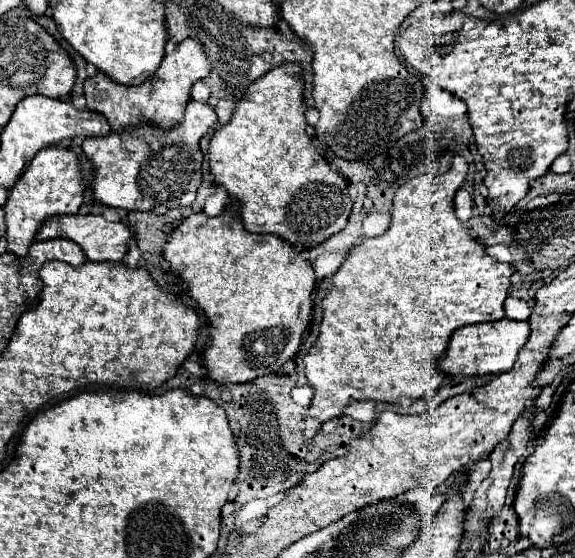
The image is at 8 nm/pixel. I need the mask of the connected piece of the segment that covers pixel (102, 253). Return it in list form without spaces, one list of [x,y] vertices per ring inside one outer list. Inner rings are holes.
[[[87,214],[87,216],[55,216],[49,218],[45,222],[45,226],[41,226],[39,232],[39,240],[51,240],[51,238],[67,238],[73,240],[75,244],[81,246],[81,250],[85,252],[87,260],[91,262],[113,262],[119,264],[123,262],[127,250],[129,250],[129,242],[133,240],[133,232],[129,230],[129,226],[125,222],[109,222],[105,220],[101,214]]]

